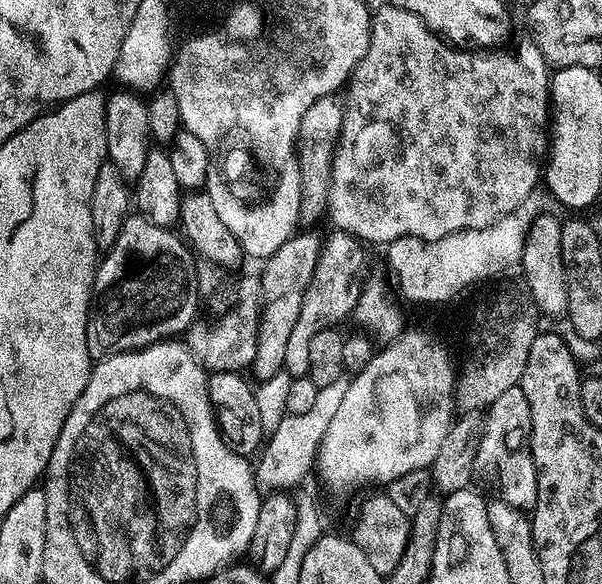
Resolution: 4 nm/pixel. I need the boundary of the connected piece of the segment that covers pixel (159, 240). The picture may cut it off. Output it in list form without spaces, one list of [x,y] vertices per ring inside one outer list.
[[[139,214],[129,215],[118,230],[118,238],[103,253],[104,261],[95,265],[92,277],[92,303],[88,306],[88,318],[83,321],[82,334],[93,361],[105,360],[123,352],[137,352],[151,344],[171,341],[184,332],[196,316],[198,288],[194,283],[194,268],[188,265],[189,249],[185,243],[167,228],[158,226]]]

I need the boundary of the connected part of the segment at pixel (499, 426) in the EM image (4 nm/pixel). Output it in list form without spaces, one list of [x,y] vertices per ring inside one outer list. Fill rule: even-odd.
[[[518,386],[505,390],[500,397],[494,398],[494,402],[486,410],[473,464],[475,479],[480,479],[492,491],[493,497],[525,510],[535,508],[538,494],[532,452],[528,449],[529,434],[530,402],[526,402],[526,394],[522,394]]]

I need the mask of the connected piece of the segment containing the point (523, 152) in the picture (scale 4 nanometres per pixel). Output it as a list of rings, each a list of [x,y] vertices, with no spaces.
[[[389,6],[379,13],[378,11],[372,18],[372,33],[370,34],[370,46],[366,54],[356,65],[356,69],[346,85],[346,107],[344,110],[344,131],[340,134],[340,142],[336,145],[336,157],[332,160],[332,181],[330,182],[330,194],[328,195],[327,219],[332,219],[332,228],[350,234],[355,240],[363,242],[365,245],[381,244],[387,246],[396,240],[437,240],[438,238],[448,238],[466,231],[488,228],[495,220],[501,220],[503,216],[511,216],[517,211],[516,207],[531,194],[536,188],[536,183],[542,180],[542,165],[546,160],[546,149],[550,143],[550,72],[547,67],[542,66],[539,55],[532,54],[528,61],[519,60],[512,52],[496,52],[500,50],[465,50],[460,46],[453,46],[445,42],[435,32],[424,25],[424,23],[414,14],[405,11],[404,8]]]

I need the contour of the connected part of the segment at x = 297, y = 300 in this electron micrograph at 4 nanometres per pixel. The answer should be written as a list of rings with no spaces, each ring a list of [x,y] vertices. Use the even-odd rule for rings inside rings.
[[[316,230],[297,231],[279,250],[263,261],[264,272],[259,273],[262,307],[258,346],[254,350],[250,369],[251,375],[256,375],[257,381],[274,378],[274,374],[284,371],[286,342],[294,331],[294,322],[298,322],[298,310],[302,310],[302,294],[306,294],[306,286],[310,286],[314,266],[318,266],[320,257],[322,236],[312,231]]]

